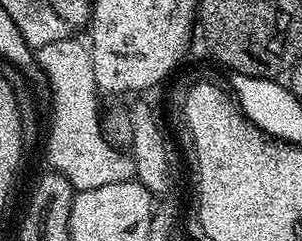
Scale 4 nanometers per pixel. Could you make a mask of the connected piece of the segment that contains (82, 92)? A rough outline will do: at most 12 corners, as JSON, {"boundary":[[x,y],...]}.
{"boundary":[[74,38],[36,49],[57,88],[49,160],[77,192],[134,179],[101,133],[95,62]]}

